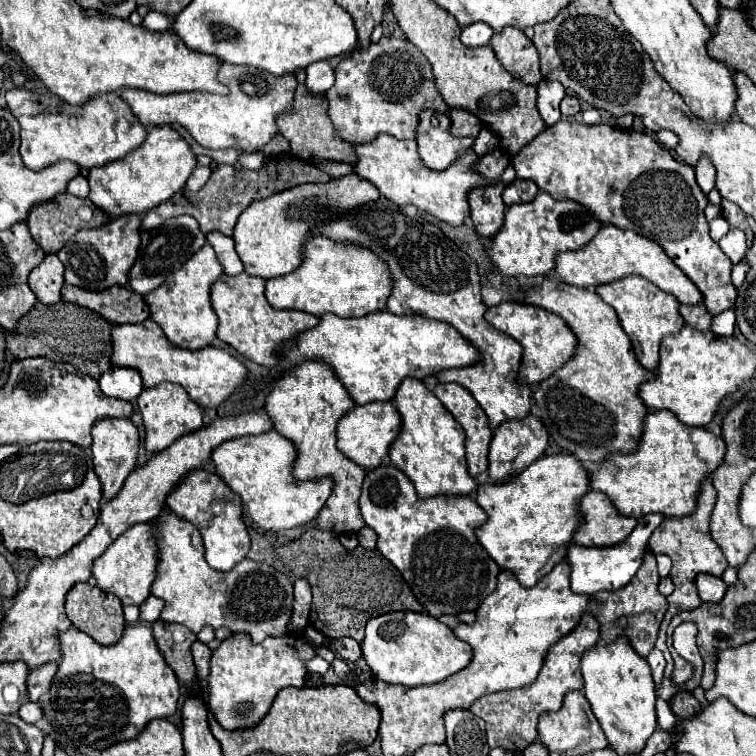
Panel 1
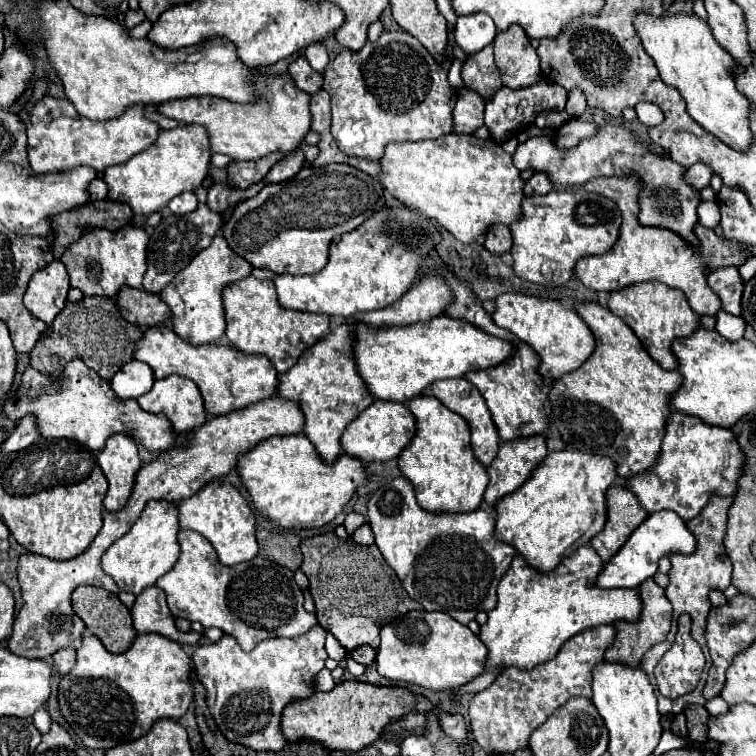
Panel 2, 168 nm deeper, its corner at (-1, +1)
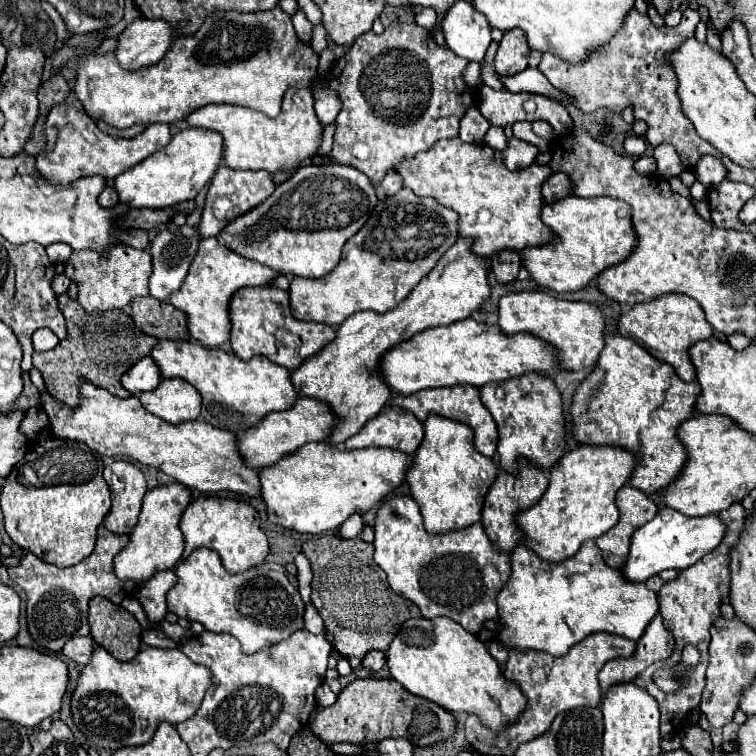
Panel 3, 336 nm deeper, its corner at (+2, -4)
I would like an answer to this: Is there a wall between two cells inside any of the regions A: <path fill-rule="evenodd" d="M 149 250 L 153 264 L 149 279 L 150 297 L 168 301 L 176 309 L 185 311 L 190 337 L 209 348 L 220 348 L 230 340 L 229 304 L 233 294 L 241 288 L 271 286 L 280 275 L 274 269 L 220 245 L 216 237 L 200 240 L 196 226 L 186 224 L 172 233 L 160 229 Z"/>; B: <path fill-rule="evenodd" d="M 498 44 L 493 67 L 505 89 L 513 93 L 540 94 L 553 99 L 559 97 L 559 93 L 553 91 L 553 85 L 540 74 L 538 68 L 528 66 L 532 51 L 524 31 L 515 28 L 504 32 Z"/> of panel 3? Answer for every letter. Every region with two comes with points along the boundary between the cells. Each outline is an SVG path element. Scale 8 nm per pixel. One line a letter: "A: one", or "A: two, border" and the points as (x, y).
A: two, border (200, 240), (180, 288), (168, 300)
B: two, border (528, 66), (516, 76), (499, 76)

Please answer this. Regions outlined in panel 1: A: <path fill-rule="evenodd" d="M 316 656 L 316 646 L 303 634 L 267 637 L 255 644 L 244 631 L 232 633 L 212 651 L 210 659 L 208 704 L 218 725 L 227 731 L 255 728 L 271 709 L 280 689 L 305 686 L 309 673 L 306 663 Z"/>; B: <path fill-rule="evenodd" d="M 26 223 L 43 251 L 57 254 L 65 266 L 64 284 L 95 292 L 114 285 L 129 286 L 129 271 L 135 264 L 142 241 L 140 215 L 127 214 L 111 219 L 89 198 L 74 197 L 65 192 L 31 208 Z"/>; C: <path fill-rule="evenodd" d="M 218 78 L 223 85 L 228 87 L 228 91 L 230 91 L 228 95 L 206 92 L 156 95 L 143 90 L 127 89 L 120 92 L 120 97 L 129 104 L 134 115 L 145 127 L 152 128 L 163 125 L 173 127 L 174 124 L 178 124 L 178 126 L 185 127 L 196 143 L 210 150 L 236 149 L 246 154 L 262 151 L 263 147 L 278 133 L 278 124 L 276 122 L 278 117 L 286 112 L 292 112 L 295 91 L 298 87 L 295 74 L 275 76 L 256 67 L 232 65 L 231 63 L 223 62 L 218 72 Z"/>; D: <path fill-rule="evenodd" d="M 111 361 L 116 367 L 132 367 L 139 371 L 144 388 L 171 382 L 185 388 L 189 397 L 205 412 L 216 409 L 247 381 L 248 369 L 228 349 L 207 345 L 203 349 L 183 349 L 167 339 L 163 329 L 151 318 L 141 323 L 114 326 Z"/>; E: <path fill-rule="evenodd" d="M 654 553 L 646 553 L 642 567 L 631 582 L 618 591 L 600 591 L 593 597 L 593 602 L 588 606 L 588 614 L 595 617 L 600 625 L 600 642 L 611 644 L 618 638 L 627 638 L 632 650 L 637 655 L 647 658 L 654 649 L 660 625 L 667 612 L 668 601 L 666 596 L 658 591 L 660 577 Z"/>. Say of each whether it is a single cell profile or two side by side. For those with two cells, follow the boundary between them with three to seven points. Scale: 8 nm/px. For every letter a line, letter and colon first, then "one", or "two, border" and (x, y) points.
A: one
B: two, border (110, 219), (97, 228), (79, 230), (57, 253)
C: one
D: one
E: one

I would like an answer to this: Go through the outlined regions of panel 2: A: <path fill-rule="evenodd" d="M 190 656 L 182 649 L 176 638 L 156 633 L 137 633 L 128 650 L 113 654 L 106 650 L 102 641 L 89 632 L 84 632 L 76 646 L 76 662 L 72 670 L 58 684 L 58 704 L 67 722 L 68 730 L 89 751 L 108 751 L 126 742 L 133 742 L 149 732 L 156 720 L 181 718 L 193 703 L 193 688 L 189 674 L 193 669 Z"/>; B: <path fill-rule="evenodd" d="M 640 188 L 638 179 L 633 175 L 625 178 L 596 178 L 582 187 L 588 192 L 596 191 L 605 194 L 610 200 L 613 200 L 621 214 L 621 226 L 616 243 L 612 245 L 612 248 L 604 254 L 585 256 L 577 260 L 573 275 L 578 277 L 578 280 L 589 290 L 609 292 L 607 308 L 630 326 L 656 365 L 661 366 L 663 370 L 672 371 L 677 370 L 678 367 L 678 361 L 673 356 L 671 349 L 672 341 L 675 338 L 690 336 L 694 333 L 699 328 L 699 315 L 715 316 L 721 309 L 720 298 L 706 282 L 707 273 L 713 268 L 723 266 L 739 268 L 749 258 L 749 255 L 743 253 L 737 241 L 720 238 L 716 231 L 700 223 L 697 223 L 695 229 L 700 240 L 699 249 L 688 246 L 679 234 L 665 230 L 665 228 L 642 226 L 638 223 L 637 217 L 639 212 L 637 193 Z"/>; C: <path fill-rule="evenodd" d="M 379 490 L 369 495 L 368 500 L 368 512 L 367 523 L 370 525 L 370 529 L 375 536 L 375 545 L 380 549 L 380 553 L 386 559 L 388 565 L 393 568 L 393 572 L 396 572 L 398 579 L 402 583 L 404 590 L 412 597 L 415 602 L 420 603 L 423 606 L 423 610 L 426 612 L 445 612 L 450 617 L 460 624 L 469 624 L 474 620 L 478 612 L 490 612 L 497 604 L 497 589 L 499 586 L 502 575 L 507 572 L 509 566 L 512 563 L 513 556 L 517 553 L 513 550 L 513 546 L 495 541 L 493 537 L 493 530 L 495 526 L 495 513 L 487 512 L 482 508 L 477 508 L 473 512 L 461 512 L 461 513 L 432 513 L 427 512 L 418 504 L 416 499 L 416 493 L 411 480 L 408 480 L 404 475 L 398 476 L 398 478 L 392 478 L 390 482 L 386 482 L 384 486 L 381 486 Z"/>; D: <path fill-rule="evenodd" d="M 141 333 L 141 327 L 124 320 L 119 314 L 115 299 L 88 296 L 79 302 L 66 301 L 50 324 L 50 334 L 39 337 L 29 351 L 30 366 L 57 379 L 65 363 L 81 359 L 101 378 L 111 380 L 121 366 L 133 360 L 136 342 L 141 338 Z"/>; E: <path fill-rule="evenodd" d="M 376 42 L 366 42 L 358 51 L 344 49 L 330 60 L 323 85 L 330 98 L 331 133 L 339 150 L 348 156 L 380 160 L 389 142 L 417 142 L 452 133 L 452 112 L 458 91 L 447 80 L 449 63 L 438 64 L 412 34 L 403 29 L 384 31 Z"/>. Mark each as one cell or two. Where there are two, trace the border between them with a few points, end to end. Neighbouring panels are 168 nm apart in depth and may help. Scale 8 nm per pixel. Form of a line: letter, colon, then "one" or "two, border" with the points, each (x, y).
A: one
B: two, border (609, 292), (632, 283), (657, 280), (669, 287), (677, 288), (698, 315)
C: one
D: one
E: one

